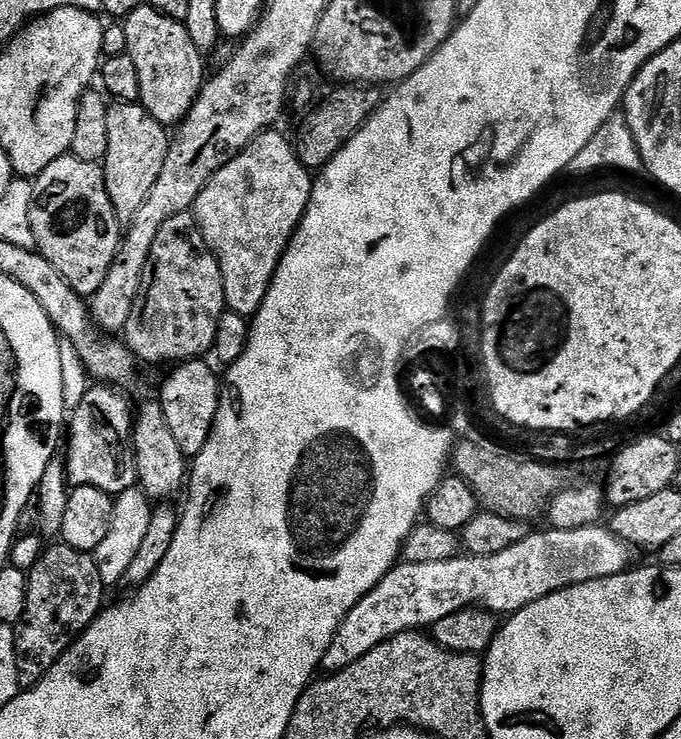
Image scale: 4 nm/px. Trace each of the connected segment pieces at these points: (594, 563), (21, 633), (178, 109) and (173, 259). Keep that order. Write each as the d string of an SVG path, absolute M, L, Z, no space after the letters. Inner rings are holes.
M591 524L574 530L547 531L525 535L524 540L510 546L510 550L489 556L464 554L442 562L397 563L384 575L382 582L346 614L330 642L330 650L326 650L323 671L331 674L342 670L358 662L383 640L403 632L427 629L463 608L483 606L496 614L511 614L551 592L613 576L633 567L633 549L626 541L618 539L611 527Z
M63 542L56 543L53 548L45 547L36 565L27 569L26 610L14 626L16 655L25 661L35 658L36 644L43 640L53 640L59 646L74 643L92 625L106 604L106 585L98 574L95 555Z
M145 6L135 8L123 17L124 40L128 43L126 55L132 59L138 70L140 87L139 103L144 105L159 124L179 125L188 117L201 88L204 87L206 71L205 57L194 46L186 26L176 17L167 16L156 8Z
M191 211L174 214L162 222L162 230L154 238L134 310L122 329L124 343L137 361L148 364L204 358L212 351L218 318L224 311L222 270L202 238L195 215Z

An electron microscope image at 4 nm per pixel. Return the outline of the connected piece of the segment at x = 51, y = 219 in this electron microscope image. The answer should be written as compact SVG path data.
M66 155L50 162L46 170L35 177L33 183L33 201L30 202L30 226L33 227L35 251L52 263L70 282L70 286L79 296L90 298L106 282L106 274L110 274L110 266L120 253L122 225L116 219L116 211L110 202L110 194L106 190L104 170L100 164L82 162L74 155Z

